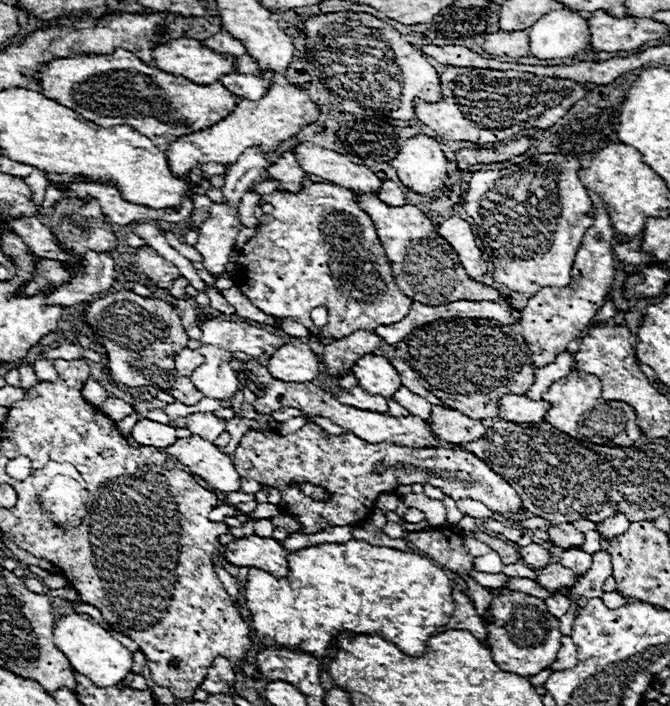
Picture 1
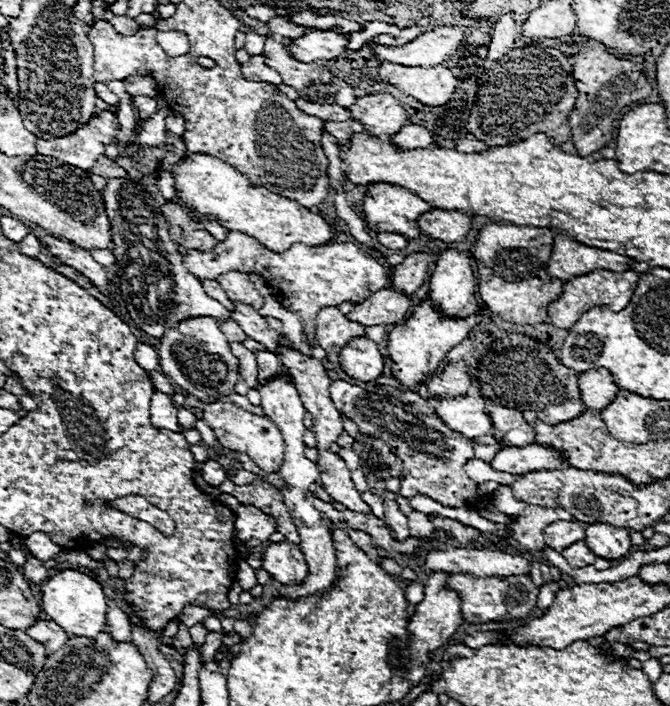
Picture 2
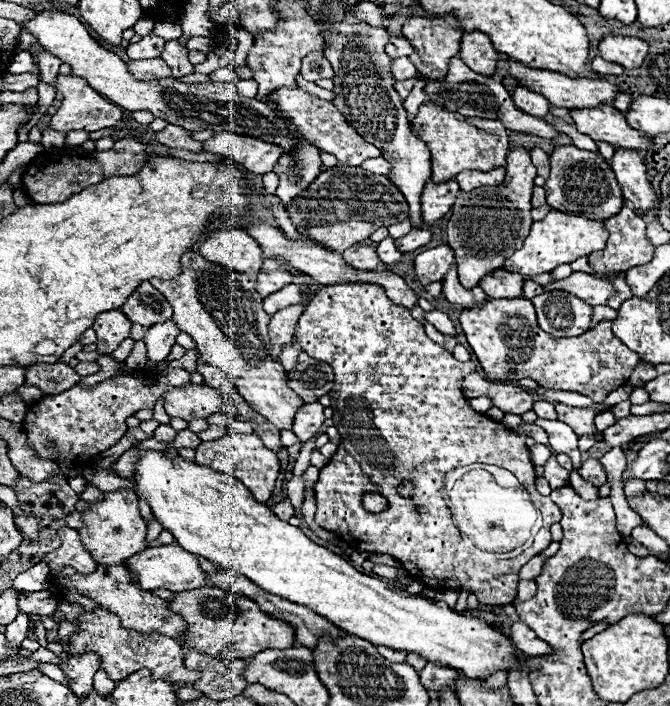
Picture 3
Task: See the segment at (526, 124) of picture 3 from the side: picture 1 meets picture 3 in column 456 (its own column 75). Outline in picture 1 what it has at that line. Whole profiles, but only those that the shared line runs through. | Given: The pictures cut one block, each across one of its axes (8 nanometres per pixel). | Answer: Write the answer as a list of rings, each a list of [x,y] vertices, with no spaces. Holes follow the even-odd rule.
[[[118,48],[114,54],[104,56],[74,56],[74,58],[58,58],[52,62],[46,62],[40,66],[38,74],[34,76],[42,84],[42,94],[46,98],[52,98],[54,102],[72,108],[74,112],[82,114],[86,120],[98,124],[98,126],[114,126],[114,124],[130,124],[140,134],[146,134],[154,142],[154,146],[166,148],[168,144],[176,142],[180,136],[204,130],[222,118],[230,114],[234,104],[238,104],[238,96],[230,94],[220,82],[214,84],[194,84],[186,78],[178,78],[166,72],[160,72],[158,68],[146,66],[140,58],[136,58],[132,52],[126,52]]]

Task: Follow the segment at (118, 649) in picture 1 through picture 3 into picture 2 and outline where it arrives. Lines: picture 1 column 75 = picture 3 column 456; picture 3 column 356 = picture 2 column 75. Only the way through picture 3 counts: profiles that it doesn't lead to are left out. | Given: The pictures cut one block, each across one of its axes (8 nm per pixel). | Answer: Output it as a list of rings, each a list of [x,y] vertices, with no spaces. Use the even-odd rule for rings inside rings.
[[[62,570],[48,578],[42,586],[42,610],[58,624],[66,634],[70,636],[84,636],[90,640],[96,640],[96,636],[104,630],[106,626],[106,614],[108,614],[108,604],[106,604],[106,594],[102,592],[102,586],[92,580],[90,576],[76,572],[76,570]]]

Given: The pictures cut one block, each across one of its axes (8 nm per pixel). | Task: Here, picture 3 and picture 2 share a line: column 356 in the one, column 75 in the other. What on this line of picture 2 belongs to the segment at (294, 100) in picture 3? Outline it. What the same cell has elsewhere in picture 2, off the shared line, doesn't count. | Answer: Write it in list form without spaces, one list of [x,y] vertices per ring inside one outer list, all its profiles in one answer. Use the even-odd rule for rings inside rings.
[[[112,112],[96,114],[82,130],[70,134],[70,138],[54,138],[42,140],[38,138],[36,148],[38,154],[58,158],[66,164],[88,170],[94,166],[96,158],[104,154],[104,148],[112,142],[112,136],[120,130]]]

